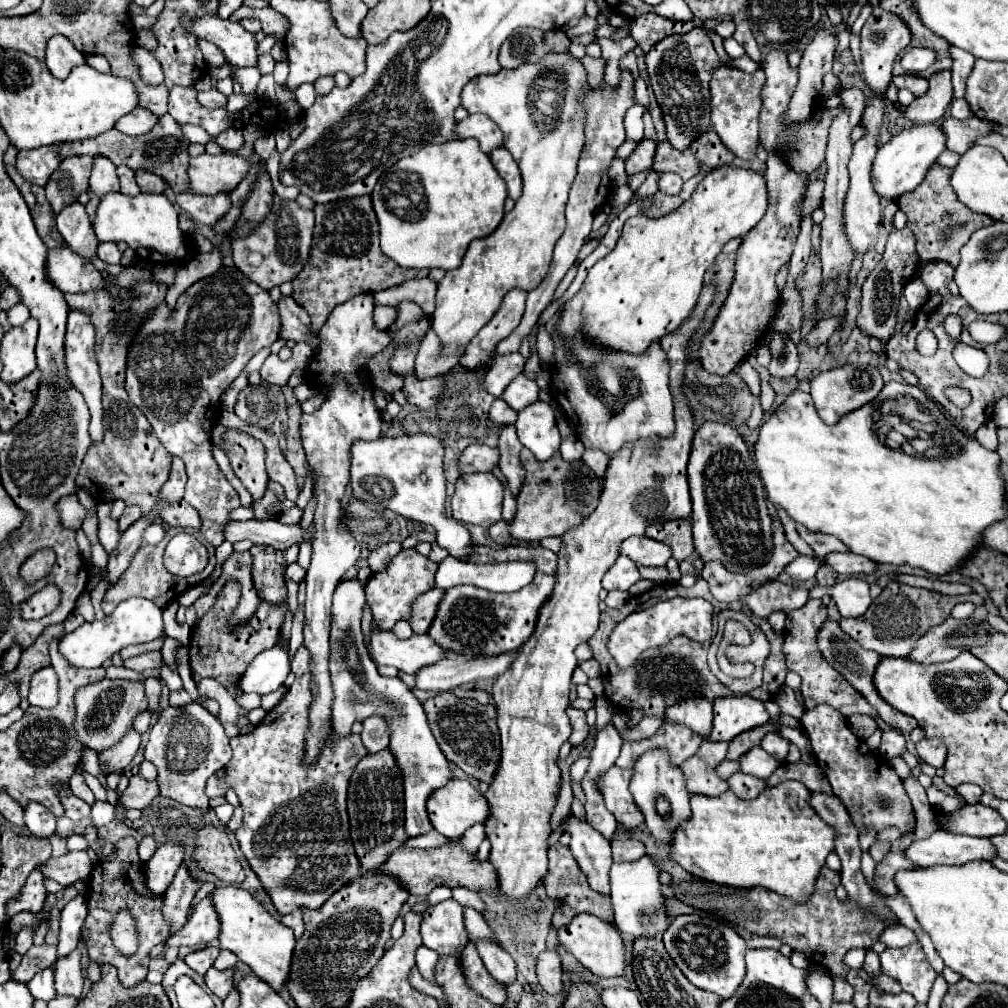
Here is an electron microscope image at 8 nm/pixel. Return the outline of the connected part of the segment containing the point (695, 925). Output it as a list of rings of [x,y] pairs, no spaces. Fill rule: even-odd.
[[[698,914],[676,916],[664,932],[664,946],[694,986],[714,992],[720,998],[730,998],[744,978],[746,944],[742,936],[714,918],[702,918]]]

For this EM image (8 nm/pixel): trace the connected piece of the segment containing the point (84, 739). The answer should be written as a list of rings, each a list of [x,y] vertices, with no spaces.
[[[100,680],[80,688],[76,694],[76,730],[80,742],[96,752],[114,746],[132,726],[134,716],[146,708],[148,696],[144,690],[144,680]]]

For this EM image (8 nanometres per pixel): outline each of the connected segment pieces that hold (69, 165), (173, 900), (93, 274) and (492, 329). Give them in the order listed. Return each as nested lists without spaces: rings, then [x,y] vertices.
[[[68,156],[62,160],[46,184],[46,198],[54,212],[60,212],[62,206],[76,202],[76,196],[86,192],[90,170],[92,156]]]
[[[182,864],[176,872],[174,882],[170,884],[170,888],[166,890],[166,902],[164,902],[164,916],[166,920],[170,920],[172,930],[176,932],[178,928],[182,928],[182,924],[186,922],[186,914],[188,908],[196,896],[196,892],[200,890],[202,882],[196,880],[190,870]]]
[[[68,244],[48,250],[46,278],[60,292],[84,292],[92,288],[110,288],[110,292],[120,292],[116,286],[104,286],[94,264],[82,260],[82,256],[78,256],[78,252],[74,252]]]
[[[514,288],[510,290],[504,300],[502,306],[498,308],[498,312],[492,316],[492,320],[476,334],[476,338],[472,338],[472,342],[466,348],[466,354],[462,358],[462,366],[466,370],[474,370],[476,366],[480,366],[484,360],[490,360],[496,344],[500,340],[504,340],[518,324],[520,318],[524,314],[524,304],[526,304],[526,290]]]

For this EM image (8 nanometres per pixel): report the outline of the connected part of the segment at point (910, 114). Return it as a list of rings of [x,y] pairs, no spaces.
[[[942,70],[928,78],[930,88],[922,98],[916,98],[912,104],[902,106],[902,116],[914,124],[934,124],[938,122],[952,102],[952,82],[950,70]]]

